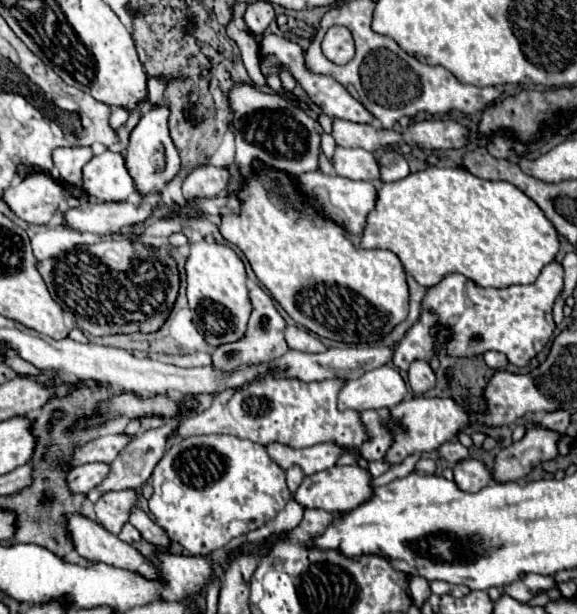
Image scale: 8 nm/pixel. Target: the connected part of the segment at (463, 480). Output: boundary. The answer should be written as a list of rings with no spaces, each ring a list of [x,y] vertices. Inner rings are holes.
[[[466,458],[454,466],[454,482],[466,492],[478,492],[494,480],[492,472],[474,458]]]

